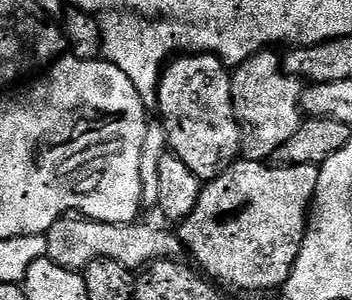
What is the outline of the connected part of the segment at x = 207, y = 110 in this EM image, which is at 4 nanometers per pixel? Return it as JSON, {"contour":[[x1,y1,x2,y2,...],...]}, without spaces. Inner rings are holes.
{"contour":[[190,53,169,60,160,74,156,105,160,109,159,120,164,122,171,156,182,159,182,163,186,163,186,167,190,167,201,182,207,183,222,175,222,171,230,168,241,156,240,125,236,121,232,102,232,74,229,66,213,53]]}

